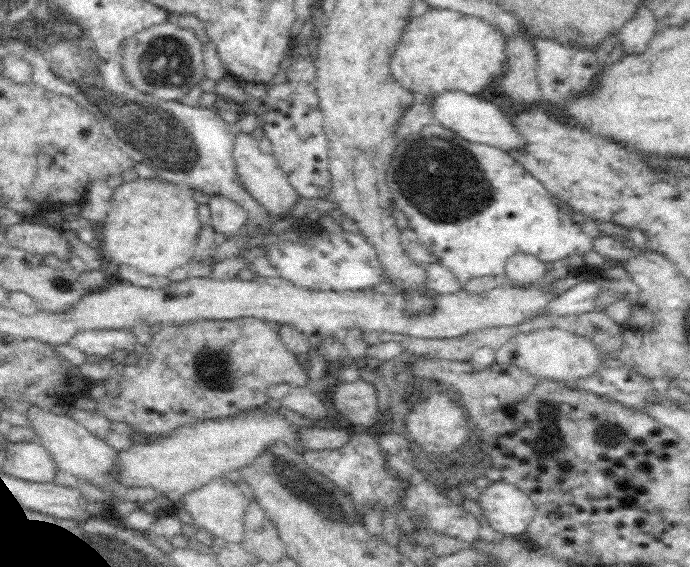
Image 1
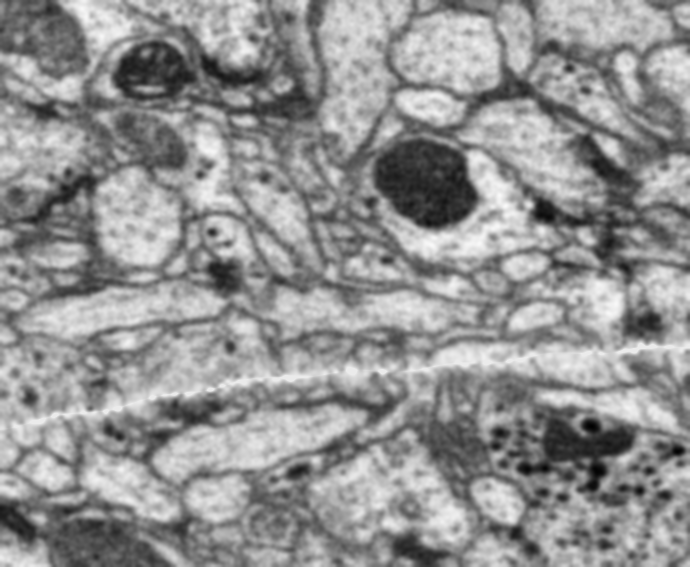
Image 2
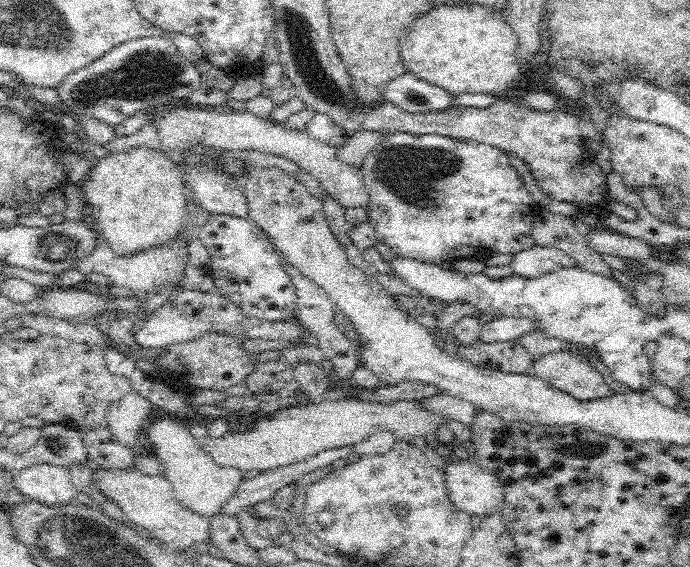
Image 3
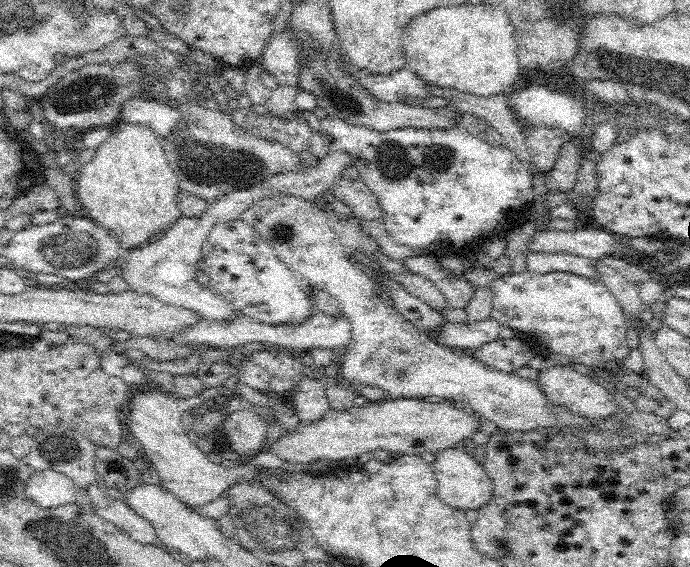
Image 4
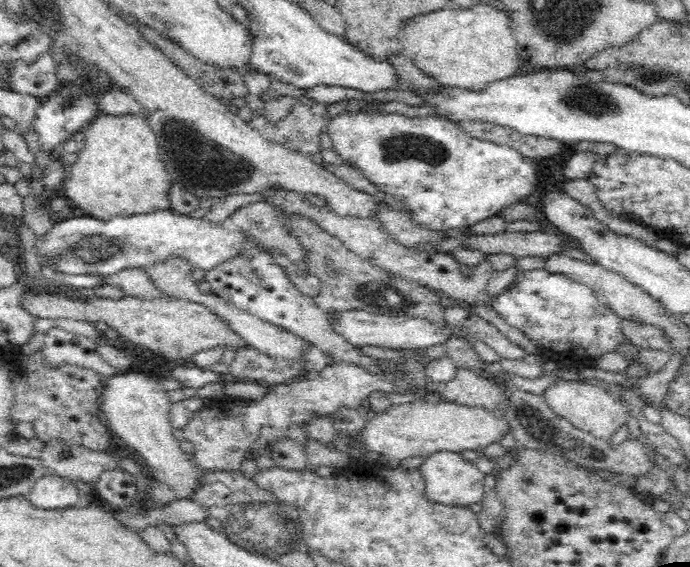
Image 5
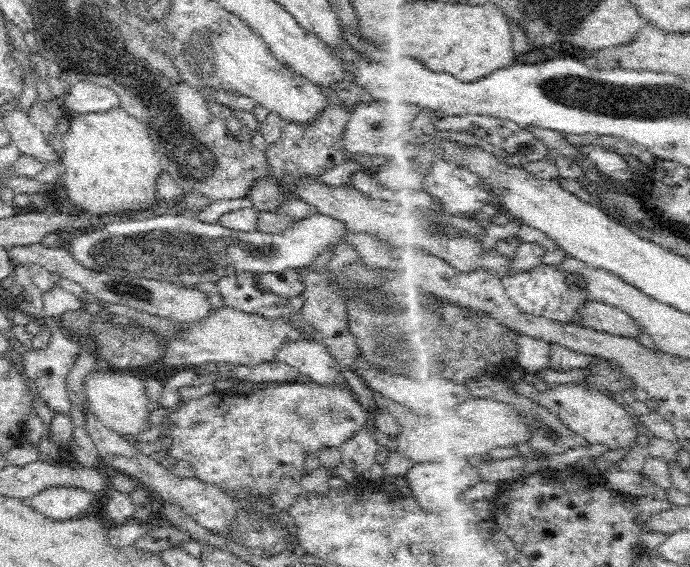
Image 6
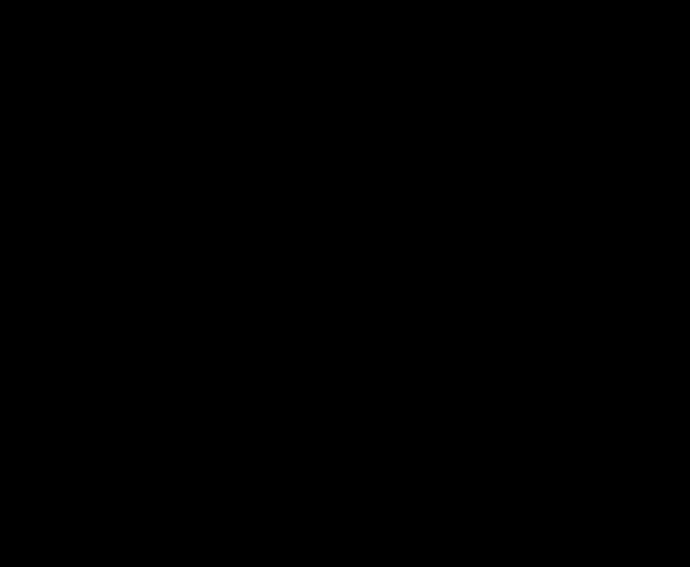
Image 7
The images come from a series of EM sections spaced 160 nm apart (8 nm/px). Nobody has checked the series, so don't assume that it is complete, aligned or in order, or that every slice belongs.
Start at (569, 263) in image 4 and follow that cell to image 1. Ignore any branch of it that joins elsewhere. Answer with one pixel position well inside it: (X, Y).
(524, 270)

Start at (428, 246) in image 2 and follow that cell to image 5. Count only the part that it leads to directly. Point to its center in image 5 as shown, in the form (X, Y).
(446, 181)

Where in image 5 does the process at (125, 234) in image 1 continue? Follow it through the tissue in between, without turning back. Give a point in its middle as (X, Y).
(119, 173)

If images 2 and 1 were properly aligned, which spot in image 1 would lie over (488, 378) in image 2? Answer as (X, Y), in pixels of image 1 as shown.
(482, 381)

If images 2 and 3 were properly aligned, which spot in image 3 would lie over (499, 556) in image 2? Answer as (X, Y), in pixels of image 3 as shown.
(493, 557)

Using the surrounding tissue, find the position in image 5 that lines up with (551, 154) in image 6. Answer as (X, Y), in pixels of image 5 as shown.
(552, 160)

